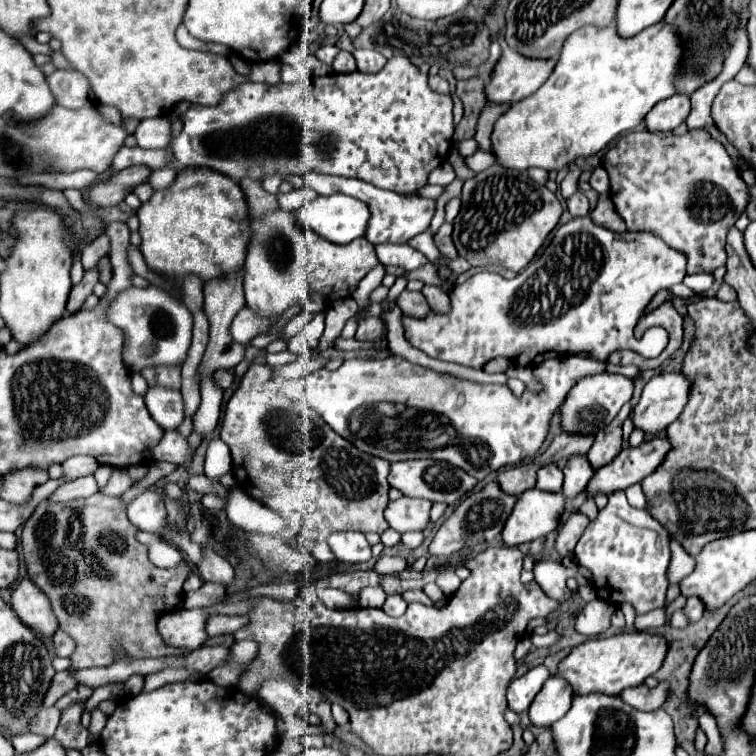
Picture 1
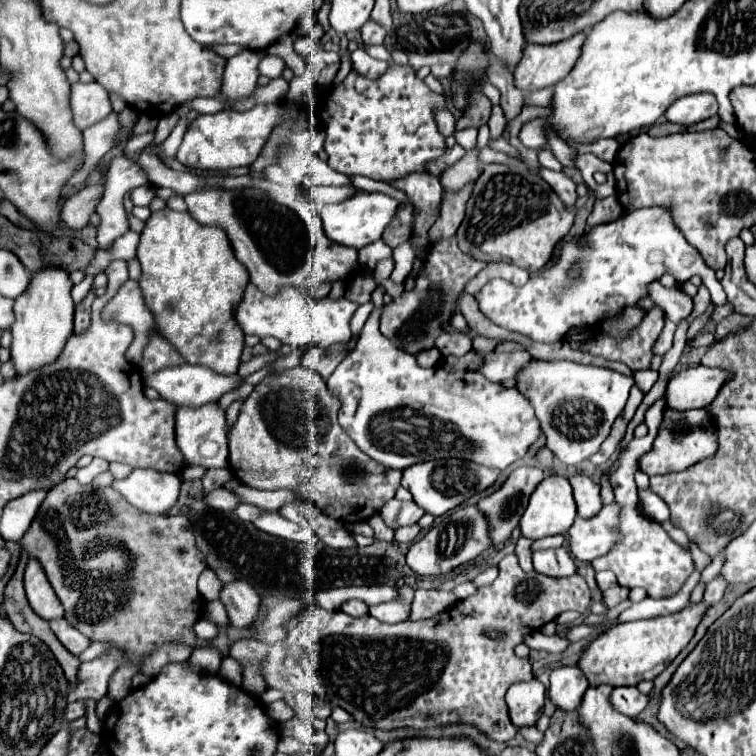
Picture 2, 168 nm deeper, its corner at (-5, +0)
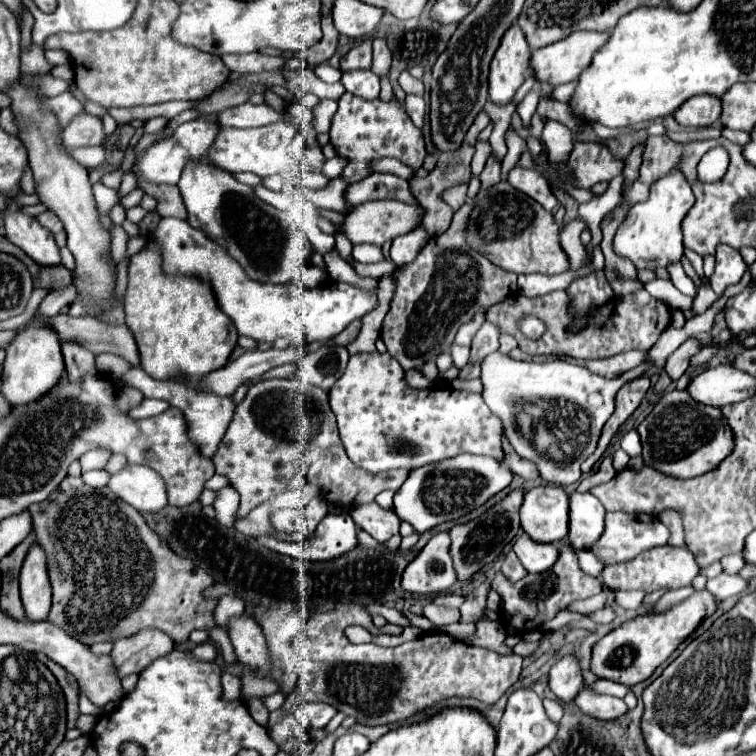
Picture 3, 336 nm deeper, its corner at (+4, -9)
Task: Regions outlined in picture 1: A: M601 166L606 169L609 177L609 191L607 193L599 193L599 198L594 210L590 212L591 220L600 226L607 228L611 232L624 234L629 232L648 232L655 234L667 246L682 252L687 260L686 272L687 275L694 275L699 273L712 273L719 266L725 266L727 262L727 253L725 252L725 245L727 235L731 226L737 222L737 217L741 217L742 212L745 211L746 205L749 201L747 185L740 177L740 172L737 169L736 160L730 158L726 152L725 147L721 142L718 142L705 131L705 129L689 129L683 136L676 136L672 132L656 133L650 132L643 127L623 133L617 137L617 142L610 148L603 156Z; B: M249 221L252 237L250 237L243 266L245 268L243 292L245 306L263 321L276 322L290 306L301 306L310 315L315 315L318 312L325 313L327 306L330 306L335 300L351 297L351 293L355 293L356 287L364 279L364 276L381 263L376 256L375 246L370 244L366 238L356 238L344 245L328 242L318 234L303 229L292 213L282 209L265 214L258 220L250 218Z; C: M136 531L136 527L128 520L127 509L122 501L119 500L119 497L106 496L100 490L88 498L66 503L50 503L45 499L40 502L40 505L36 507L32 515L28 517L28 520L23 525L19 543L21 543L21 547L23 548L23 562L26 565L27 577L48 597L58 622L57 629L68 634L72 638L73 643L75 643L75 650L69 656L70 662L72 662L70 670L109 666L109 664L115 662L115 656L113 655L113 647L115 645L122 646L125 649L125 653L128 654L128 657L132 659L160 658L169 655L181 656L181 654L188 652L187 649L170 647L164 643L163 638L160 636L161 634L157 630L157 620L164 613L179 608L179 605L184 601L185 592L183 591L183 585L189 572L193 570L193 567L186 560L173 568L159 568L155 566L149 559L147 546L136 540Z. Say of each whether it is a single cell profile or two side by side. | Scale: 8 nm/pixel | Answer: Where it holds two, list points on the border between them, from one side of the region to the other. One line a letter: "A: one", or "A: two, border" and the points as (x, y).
A: two, border (608, 192), (614, 209), (623, 219), (627, 230)
B: one
C: one

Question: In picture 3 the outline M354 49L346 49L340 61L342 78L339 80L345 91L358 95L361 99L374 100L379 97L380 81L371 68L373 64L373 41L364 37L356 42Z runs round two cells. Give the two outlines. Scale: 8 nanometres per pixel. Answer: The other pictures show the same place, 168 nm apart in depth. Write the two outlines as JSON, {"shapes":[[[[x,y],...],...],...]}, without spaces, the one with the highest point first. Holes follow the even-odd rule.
{"shapes":[[[[364,37],[356,42],[354,49],[346,49],[343,58],[340,61],[339,69],[343,71],[368,70],[373,64],[373,41],[370,37]]],[[[371,69],[343,71],[339,81],[345,87],[345,91],[358,95],[361,99],[374,100],[379,97],[379,77]]]]}

